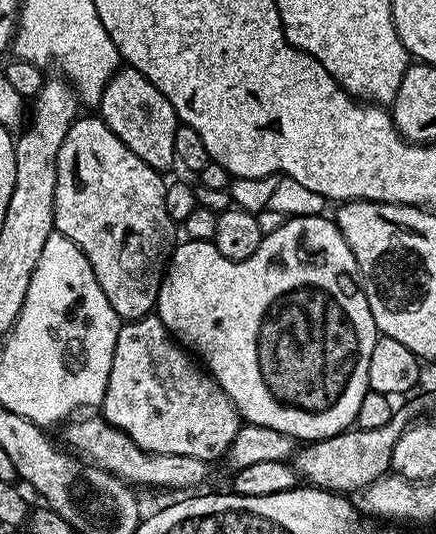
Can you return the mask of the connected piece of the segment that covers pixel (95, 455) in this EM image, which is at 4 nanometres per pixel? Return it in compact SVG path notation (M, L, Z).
M102 416L79 418L63 423L65 438L63 441L79 457L93 462L94 465L104 470L109 470L129 484L135 484L137 487L174 486L178 490L184 490L180 492L188 492L191 491L188 490L191 486L200 486L208 478L209 463L203 458L178 456L177 454L151 454L149 450L138 448L138 444L134 444L134 440L126 436L126 432L114 428Z

